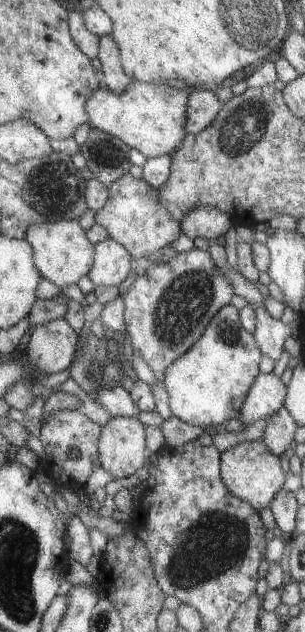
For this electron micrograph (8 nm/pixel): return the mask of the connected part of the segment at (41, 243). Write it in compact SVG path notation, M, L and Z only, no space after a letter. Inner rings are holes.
M60 220L58 222L42 222L29 228L27 239L35 250L36 266L39 267L44 279L52 280L61 286L74 286L84 276L92 272L97 257L97 245L89 237L89 231L78 220Z

